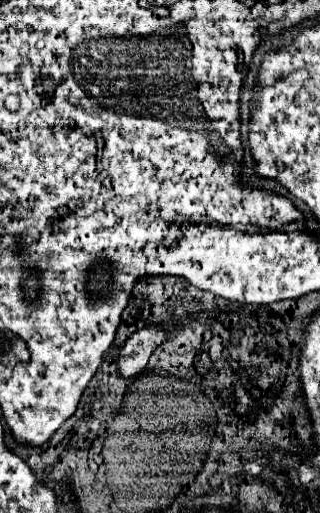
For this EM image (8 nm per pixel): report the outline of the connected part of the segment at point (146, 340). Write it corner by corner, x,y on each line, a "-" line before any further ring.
143,327
139,331
135,331
125,345
121,347
121,357
119,357
119,377
123,379
131,379
139,373
145,371
151,353
155,351
157,345
161,345
167,339
167,331
163,327

